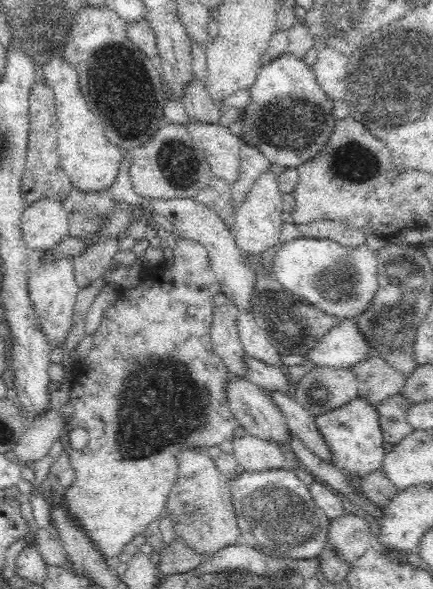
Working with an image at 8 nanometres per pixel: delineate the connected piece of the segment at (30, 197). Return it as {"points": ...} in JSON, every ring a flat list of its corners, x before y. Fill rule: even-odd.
{"points":[[40,77,32,86,29,95,30,131,28,136,28,149,26,152,26,167,22,174,21,195,26,205,37,200,57,200,65,202,67,196,74,189,68,174,61,168,60,156,57,148,57,132,59,121,56,115,53,90,47,81]]}

